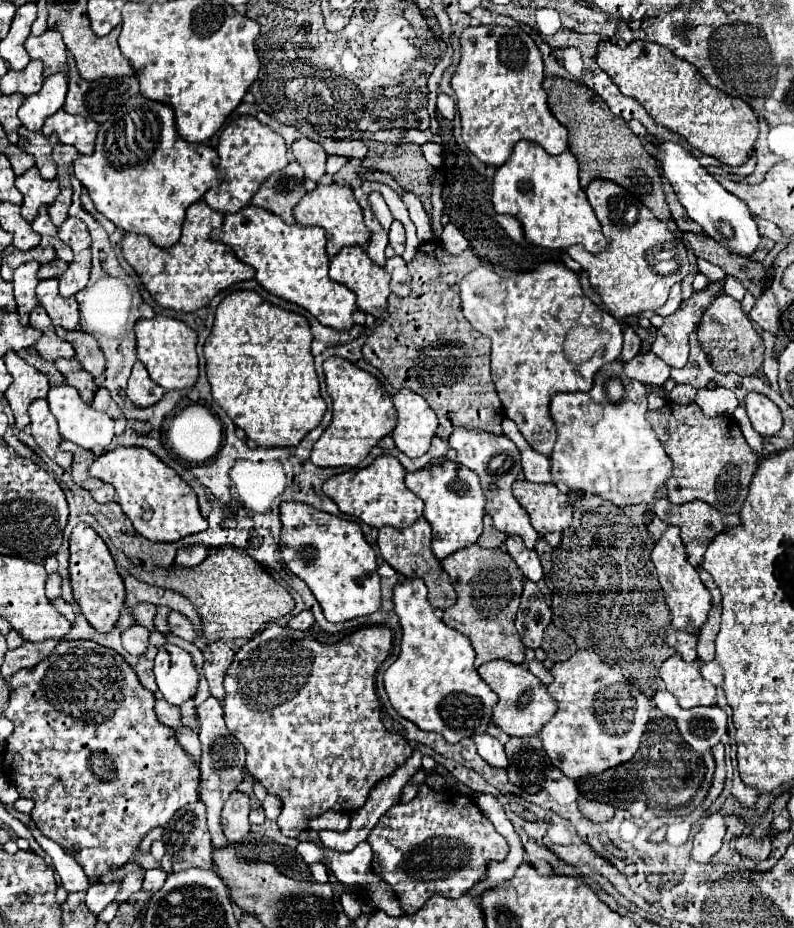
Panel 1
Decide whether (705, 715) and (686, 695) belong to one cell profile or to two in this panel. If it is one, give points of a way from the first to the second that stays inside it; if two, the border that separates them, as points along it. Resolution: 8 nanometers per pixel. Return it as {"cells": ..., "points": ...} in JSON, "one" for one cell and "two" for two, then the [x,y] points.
{"cells":"two","points":[[663,688],[675,696],[679,706],[686,709],[694,708],[695,706],[716,705]]}

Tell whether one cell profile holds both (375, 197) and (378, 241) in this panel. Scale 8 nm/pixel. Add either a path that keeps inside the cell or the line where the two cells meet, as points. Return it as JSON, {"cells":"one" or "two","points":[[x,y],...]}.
{"cells":"two","points":[[365,203],[370,206],[370,209],[374,213],[374,216],[376,216],[376,218],[379,220],[384,230],[388,232]]}

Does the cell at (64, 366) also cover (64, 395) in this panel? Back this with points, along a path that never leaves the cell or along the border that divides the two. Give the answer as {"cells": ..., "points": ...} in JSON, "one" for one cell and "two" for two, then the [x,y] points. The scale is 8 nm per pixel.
{"cells":"two","points":[[66,383],[69,386],[72,386],[73,388],[76,388],[78,390],[79,396],[81,396],[83,402],[86,402],[87,404],[91,405]]}

